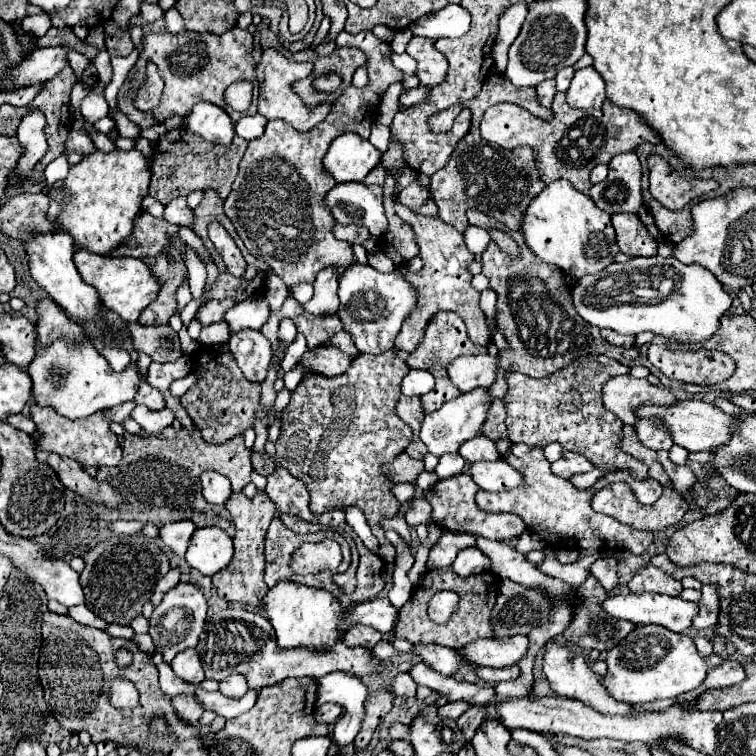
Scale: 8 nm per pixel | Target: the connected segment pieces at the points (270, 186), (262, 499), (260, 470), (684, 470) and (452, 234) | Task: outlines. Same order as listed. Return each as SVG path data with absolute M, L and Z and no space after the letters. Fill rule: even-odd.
M339 32L337 46L353 46L367 54L371 84L363 90L355 86L345 88L331 106L327 118L309 132L299 132L283 120L269 120L263 136L249 142L247 152L239 162L233 190L225 200L225 214L231 218L249 254L267 262L283 278L287 288L301 282L313 284L317 272L323 268L331 266L341 270L353 264L351 244L339 242L333 236L335 220L323 204L323 194L331 190L333 180L319 180L319 166L323 166L323 158L337 136L357 132L359 136L369 138L369 128L377 118L379 92L389 84L403 80L403 72L391 62L389 44L379 40L373 32Z
M243 492L233 494L227 502L225 502L227 510L233 516L235 522L235 554L233 560L227 568L219 570L211 580L213 586L217 588L219 596L227 602L239 602L251 608L263 608L263 598L267 596L269 588L263 580L263 572L265 572L265 532L271 524L271 520L279 514L275 502L271 502L271 498L265 492L257 492L255 498L247 498Z
M253 452L253 468L255 468L255 472L257 474L261 474L261 476L269 476L273 470L275 470L275 464L269 460L269 456L267 454L257 454L257 452Z
M659 450L657 456L659 456L659 462L663 464L665 472L669 474L671 482L675 484L675 488L677 488L679 492L689 490L689 488L693 486L693 482L696 482L697 479L695 474L693 474L693 470L691 470L687 464L673 464L673 462L669 460L669 452L667 452L667 450Z
M395 192L393 202L395 202L395 212L399 214L399 218L415 228L419 254L425 262L425 268L419 274L407 274L407 280L411 280L411 284L415 284L419 288L419 292L423 292L423 296L419 296L419 308L415 308L415 312L411 312L411 316L405 320L399 336L395 338L395 350L413 352L425 334L425 326L441 310L459 314L467 326L467 332L471 334L471 340L475 340L477 344L483 344L483 346L489 344L491 332L487 326L487 318L479 308L479 292L471 286L473 276L467 270L469 264L473 262L473 254L465 246L463 234L457 232L451 224L445 224L437 216L423 216L419 212L407 210L407 206L401 206L401 202L399 202L399 192Z

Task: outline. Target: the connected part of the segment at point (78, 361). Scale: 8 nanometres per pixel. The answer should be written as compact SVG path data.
M69 340L53 342L49 346L41 346L41 342L37 342L37 356L27 372L33 380L35 400L39 404L53 404L59 414L71 420L87 418L97 410L133 400L139 384L147 380L147 376L137 370L137 362L129 362L123 372L115 372L89 342L71 344Z

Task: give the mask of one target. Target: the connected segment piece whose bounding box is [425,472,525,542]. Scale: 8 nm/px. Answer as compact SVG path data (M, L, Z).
M461 472L457 476L451 476L447 480L439 480L431 490L425 492L425 500L433 508L433 522L451 530L451 532L469 532L469 534L481 534L489 540L511 540L519 536L525 530L525 524L519 516L507 514L507 512L485 512L475 502L475 492L479 486L473 482L473 478L467 472Z

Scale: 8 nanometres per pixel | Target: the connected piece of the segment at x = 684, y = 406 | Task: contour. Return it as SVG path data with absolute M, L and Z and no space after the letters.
M679 400L671 406L643 406L637 412L639 418L659 418L663 420L663 426L671 432L675 444L685 446L689 452L699 452L699 450L715 450L715 448L723 448L733 432L739 428L739 420L735 416L725 414L723 410L719 410L715 404L709 402L701 402L701 400Z

